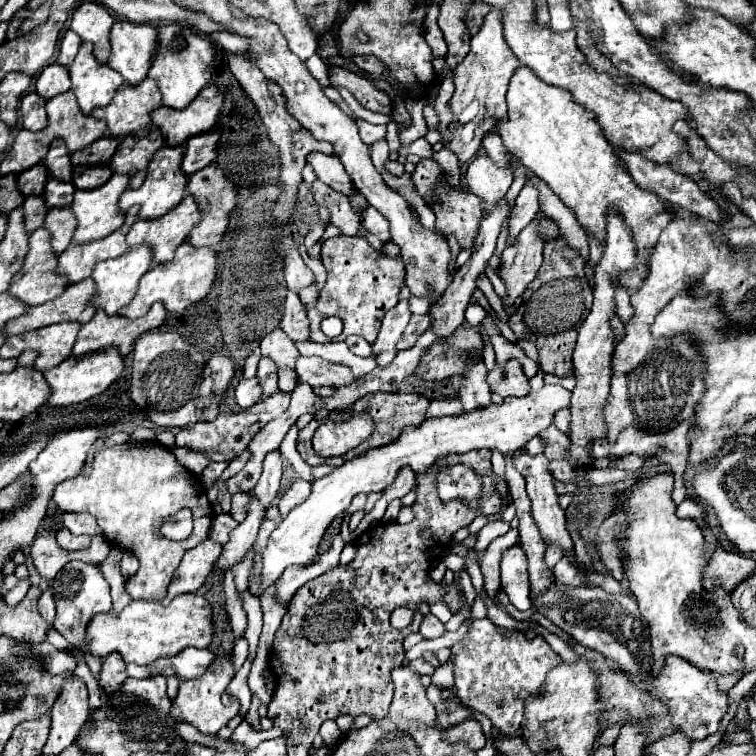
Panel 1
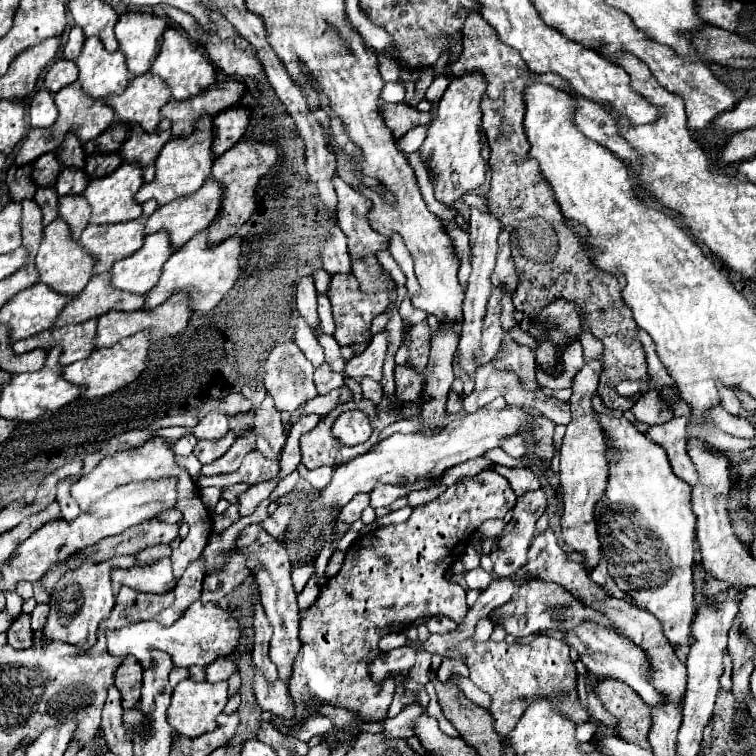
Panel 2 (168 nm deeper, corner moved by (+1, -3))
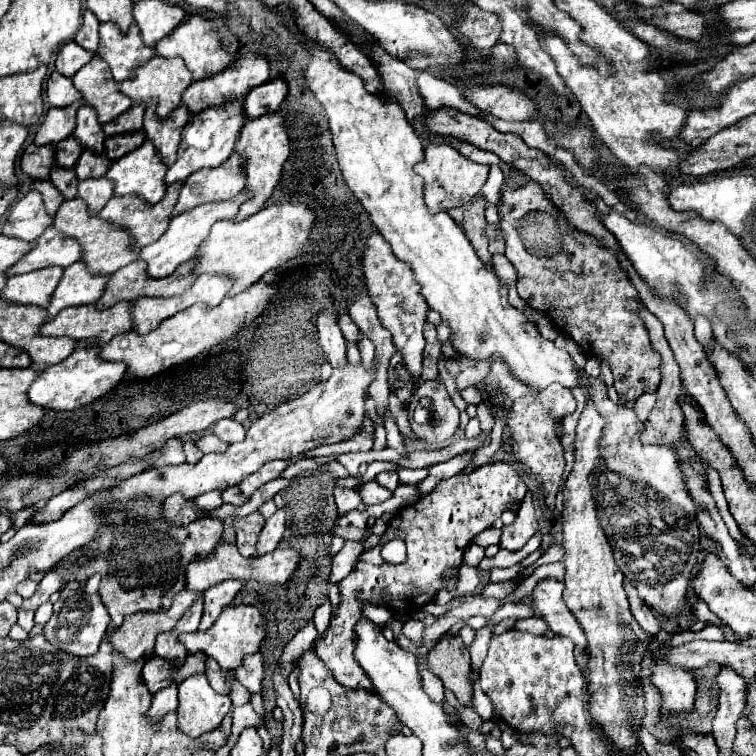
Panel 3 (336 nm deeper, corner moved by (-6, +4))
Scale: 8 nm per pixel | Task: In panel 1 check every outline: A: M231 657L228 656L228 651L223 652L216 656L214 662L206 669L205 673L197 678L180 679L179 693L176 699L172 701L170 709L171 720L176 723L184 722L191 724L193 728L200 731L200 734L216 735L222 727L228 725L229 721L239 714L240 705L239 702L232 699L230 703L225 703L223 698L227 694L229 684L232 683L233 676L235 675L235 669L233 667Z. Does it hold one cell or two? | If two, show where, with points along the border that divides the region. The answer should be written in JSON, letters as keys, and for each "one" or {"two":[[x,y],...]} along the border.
{"A":"one"}

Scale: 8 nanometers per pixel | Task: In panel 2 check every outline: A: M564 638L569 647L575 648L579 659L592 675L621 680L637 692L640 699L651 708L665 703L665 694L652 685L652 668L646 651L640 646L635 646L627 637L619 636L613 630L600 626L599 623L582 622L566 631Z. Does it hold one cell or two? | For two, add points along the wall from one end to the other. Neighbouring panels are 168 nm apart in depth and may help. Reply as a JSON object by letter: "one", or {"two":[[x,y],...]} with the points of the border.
{"A":"one"}

